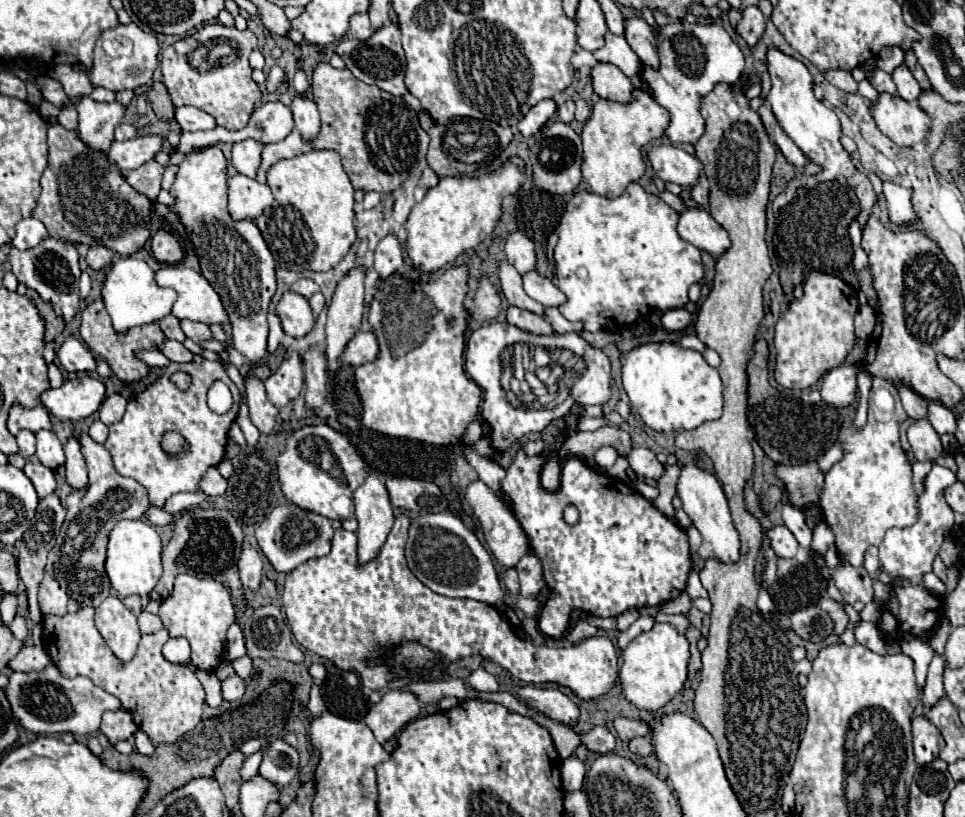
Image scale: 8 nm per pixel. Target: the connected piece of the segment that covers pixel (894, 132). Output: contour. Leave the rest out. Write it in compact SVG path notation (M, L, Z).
M880 94L872 106L872 116L880 132L884 132L898 146L916 146L926 142L926 134L932 126L930 116L916 104L900 100L900 96Z

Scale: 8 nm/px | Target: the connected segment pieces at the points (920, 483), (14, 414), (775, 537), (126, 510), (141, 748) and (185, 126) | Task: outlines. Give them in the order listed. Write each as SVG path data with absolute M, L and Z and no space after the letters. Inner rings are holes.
M914 462L914 490L918 494L924 492L924 478L928 476L930 468L932 468L932 462Z
M14 406L10 410L10 418L8 418L8 430L16 436L20 430L30 430L30 432L38 432L38 430L52 430L50 424L50 414L44 406L36 406L36 408L20 408Z
M774 526L768 532L768 536L770 536L770 546L774 548L774 552L780 558L794 558L796 556L796 550L800 548L800 544L786 526Z
M80 432L80 444L88 464L88 484L82 490L72 490L64 500L66 520L48 556L44 580L38 592L42 616L74 614L84 606L98 608L110 596L110 580L104 568L108 536L118 520L144 518L148 508L146 488L132 478L120 476L102 444L96 444L84 432Z
M138 730L136 734L134 734L134 738L136 738L136 748L138 748L138 752L140 754L144 754L144 756L148 756L148 754L152 754L156 748L154 748L154 744L152 744L152 740L148 738L148 734L144 734L142 730Z
M184 106L184 108L178 108L176 110L176 122L182 126L182 130L188 130L188 132L198 132L198 130L210 130L214 128L214 120L208 120L208 114L198 110L198 108L192 108L192 106Z

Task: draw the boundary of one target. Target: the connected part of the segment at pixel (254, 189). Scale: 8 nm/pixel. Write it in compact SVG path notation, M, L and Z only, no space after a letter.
M242 174L228 178L228 206L234 220L256 220L272 200L268 184L258 184L254 178Z

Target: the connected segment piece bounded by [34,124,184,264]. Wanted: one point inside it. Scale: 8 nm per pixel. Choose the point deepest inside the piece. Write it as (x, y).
(85, 198)

